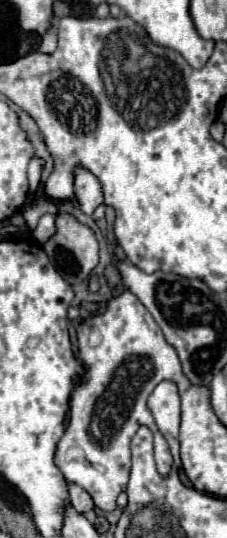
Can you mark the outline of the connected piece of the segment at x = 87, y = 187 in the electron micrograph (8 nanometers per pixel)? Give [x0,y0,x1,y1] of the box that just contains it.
[75,164,103,216]

